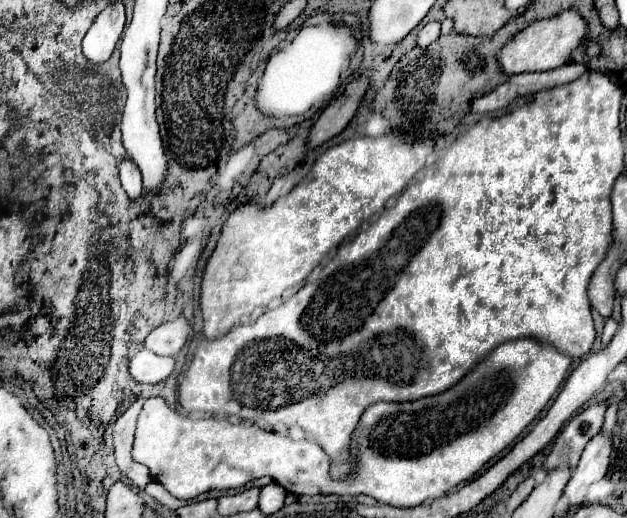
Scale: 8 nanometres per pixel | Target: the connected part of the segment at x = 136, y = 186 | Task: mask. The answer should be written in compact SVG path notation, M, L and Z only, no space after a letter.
M124 158L118 162L118 170L120 170L122 188L128 192L132 200L136 200L142 192L142 176L138 172L138 166L130 158Z

